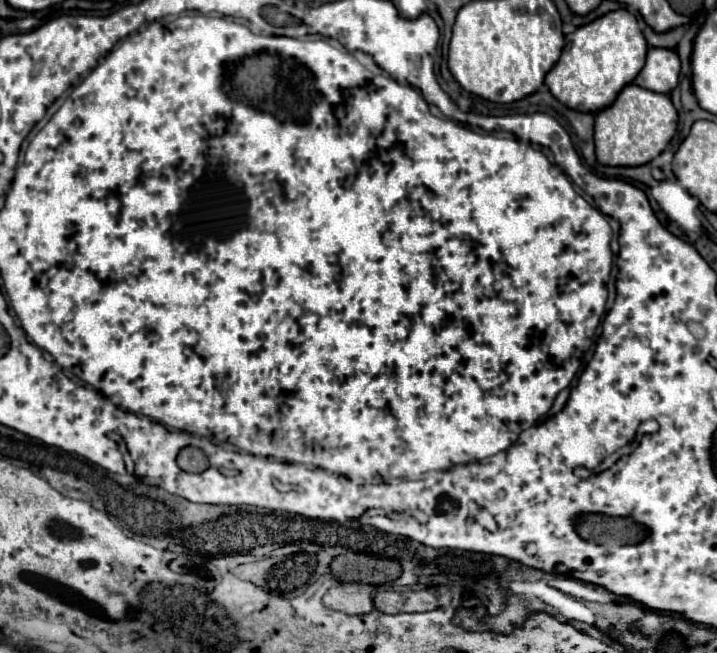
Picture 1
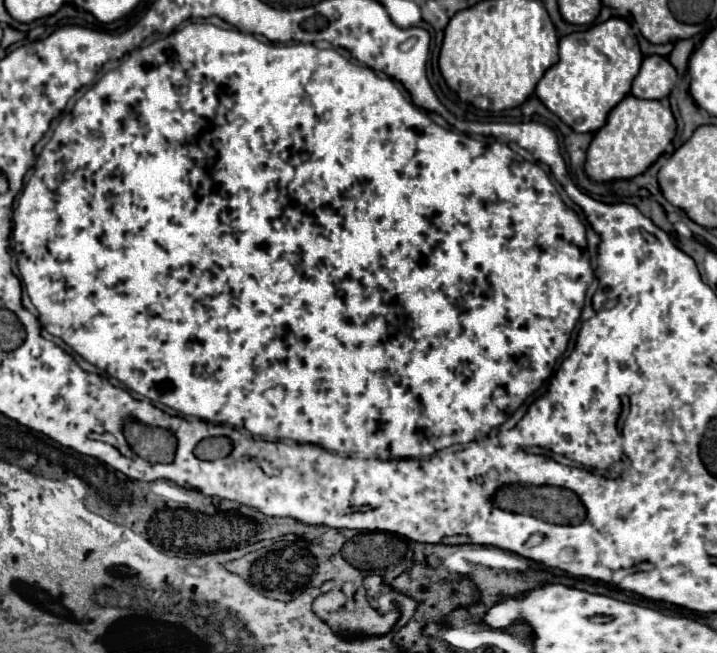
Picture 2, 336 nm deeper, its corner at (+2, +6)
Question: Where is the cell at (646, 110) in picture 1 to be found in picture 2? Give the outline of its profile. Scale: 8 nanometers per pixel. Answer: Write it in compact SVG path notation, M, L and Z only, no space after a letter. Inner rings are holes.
M627 94L611 112L603 128L593 134L587 150L585 172L595 182L633 178L643 174L667 148L675 136L675 118L661 100L643 100Z

